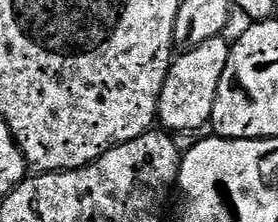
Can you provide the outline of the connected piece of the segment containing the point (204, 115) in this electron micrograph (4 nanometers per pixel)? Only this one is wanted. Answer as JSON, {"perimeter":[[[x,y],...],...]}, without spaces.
{"perimeter":[[[224,35],[216,36],[203,42],[203,46],[195,46],[195,50],[182,52],[174,59],[173,65],[169,67],[167,82],[163,82],[157,107],[157,120],[162,129],[173,134],[197,132],[212,121],[219,78],[223,78],[231,47],[230,41],[225,39]]]}

